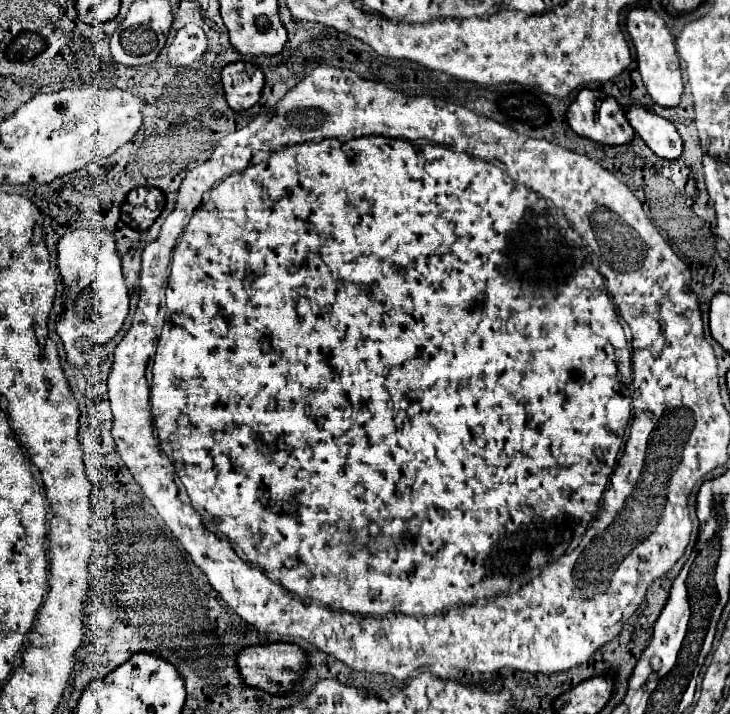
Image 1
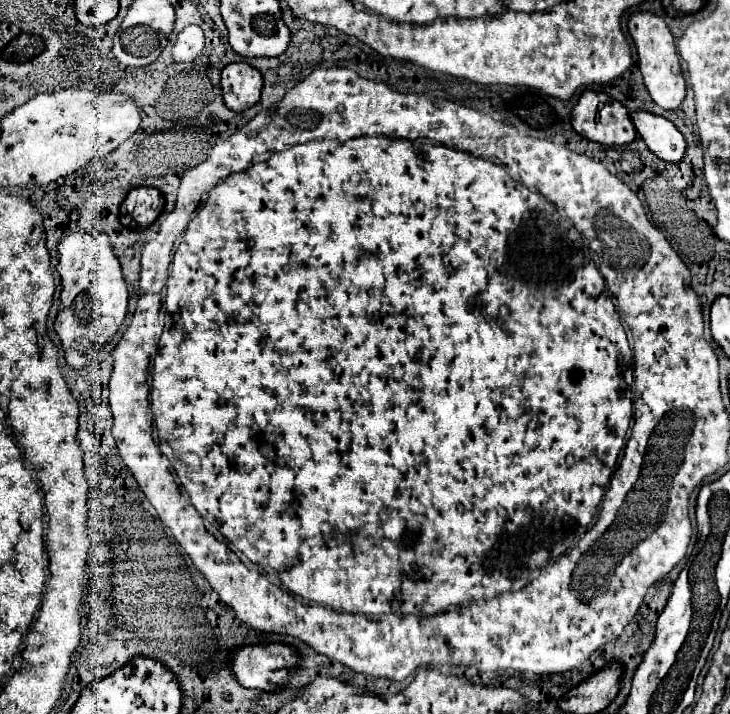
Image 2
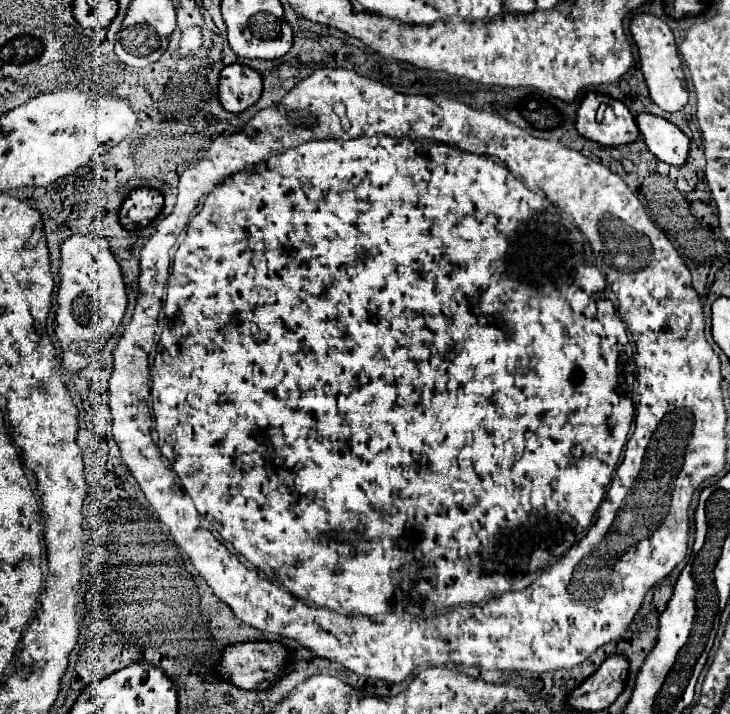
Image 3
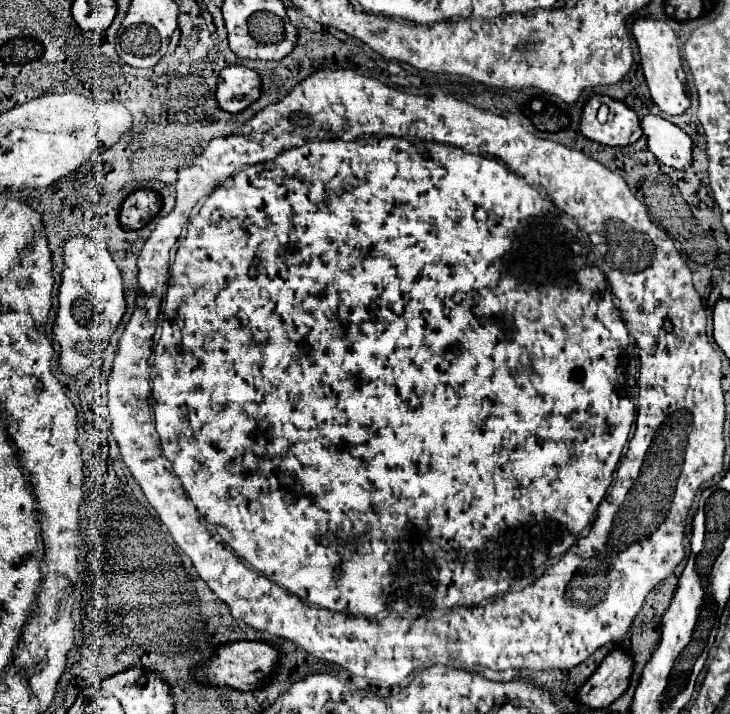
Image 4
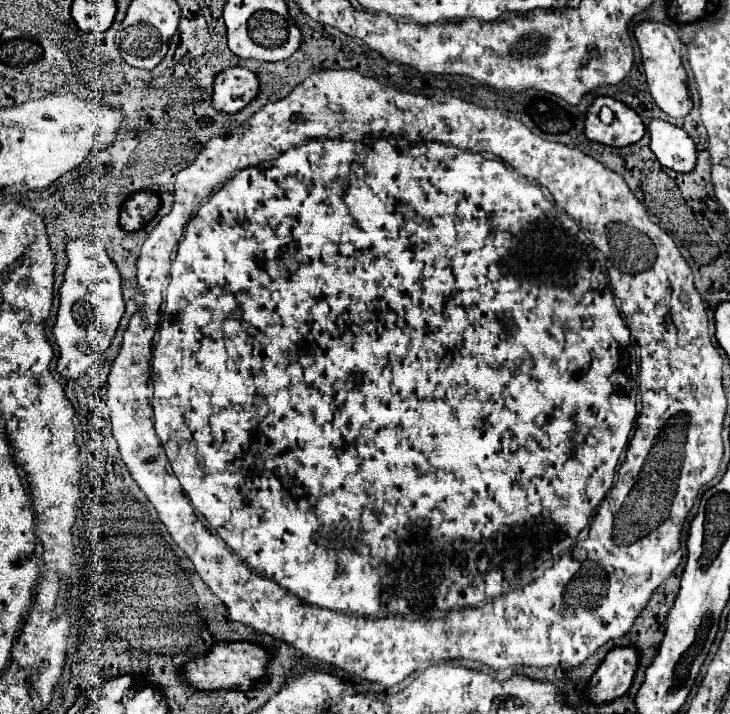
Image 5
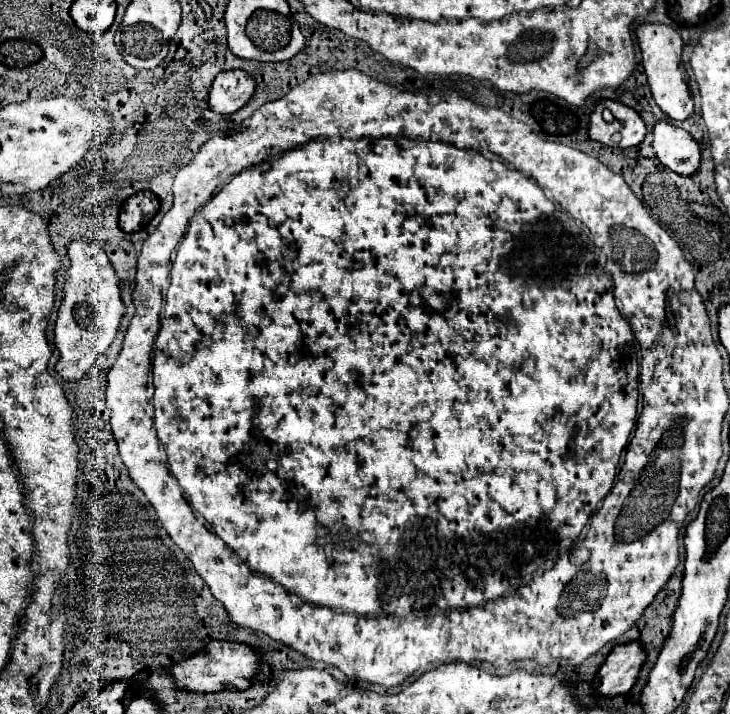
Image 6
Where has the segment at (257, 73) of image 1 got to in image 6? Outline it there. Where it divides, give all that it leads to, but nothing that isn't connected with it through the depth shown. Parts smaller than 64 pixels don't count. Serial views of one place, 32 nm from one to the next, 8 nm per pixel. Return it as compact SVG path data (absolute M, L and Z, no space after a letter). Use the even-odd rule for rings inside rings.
M240 68L220 72L212 82L208 104L218 114L234 114L248 104L254 92L256 80L248 72L240 72Z

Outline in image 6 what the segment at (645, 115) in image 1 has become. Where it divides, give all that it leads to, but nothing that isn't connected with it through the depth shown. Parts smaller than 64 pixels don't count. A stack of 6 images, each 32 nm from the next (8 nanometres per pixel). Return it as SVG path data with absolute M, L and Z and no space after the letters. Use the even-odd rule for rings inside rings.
M658 120L652 126L652 134L652 148L664 166L682 176L692 176L696 172L700 162L700 146L686 130L666 120Z

